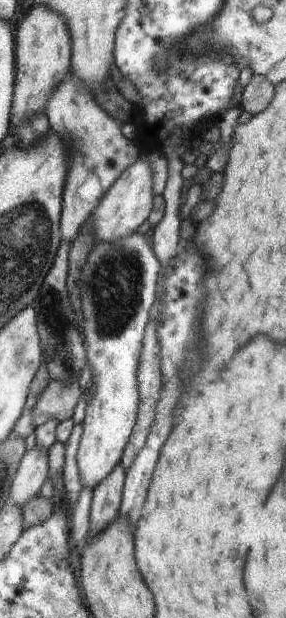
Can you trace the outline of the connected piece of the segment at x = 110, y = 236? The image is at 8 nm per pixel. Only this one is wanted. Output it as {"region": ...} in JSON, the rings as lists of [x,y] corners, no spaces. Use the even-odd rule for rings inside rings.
{"region":[[[138,158],[131,166],[128,166],[102,196],[100,203],[92,212],[91,228],[93,236],[99,243],[114,243],[124,239],[131,233],[138,231],[140,226],[147,221],[147,217],[153,206],[152,174],[150,162]]]}

